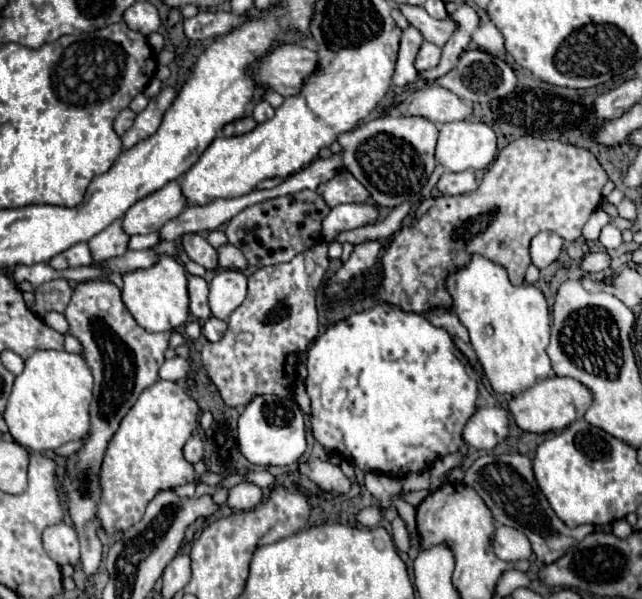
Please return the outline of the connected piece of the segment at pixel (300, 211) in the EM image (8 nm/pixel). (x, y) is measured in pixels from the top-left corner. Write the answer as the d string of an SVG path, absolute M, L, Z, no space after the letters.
M301 190L297 194L279 196L263 204L255 204L239 212L225 226L227 240L237 246L247 262L255 268L289 262L295 254L321 242L321 220L329 214L325 200L311 190Z

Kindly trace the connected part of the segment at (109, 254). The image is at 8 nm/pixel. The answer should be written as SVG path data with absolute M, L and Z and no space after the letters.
M121 218L109 224L105 230L95 234L89 240L89 248L93 252L95 262L105 262L117 256L123 256L129 250L129 236L121 232Z

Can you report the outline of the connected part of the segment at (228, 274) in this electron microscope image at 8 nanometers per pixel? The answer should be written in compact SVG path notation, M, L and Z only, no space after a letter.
M221 270L209 284L211 314L219 320L227 320L235 308L243 304L247 296L247 276L241 270Z

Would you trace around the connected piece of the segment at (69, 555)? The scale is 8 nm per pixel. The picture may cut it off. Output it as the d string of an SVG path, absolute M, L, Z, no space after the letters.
M59 522L43 532L43 548L57 564L77 564L79 562L79 540L73 526Z

